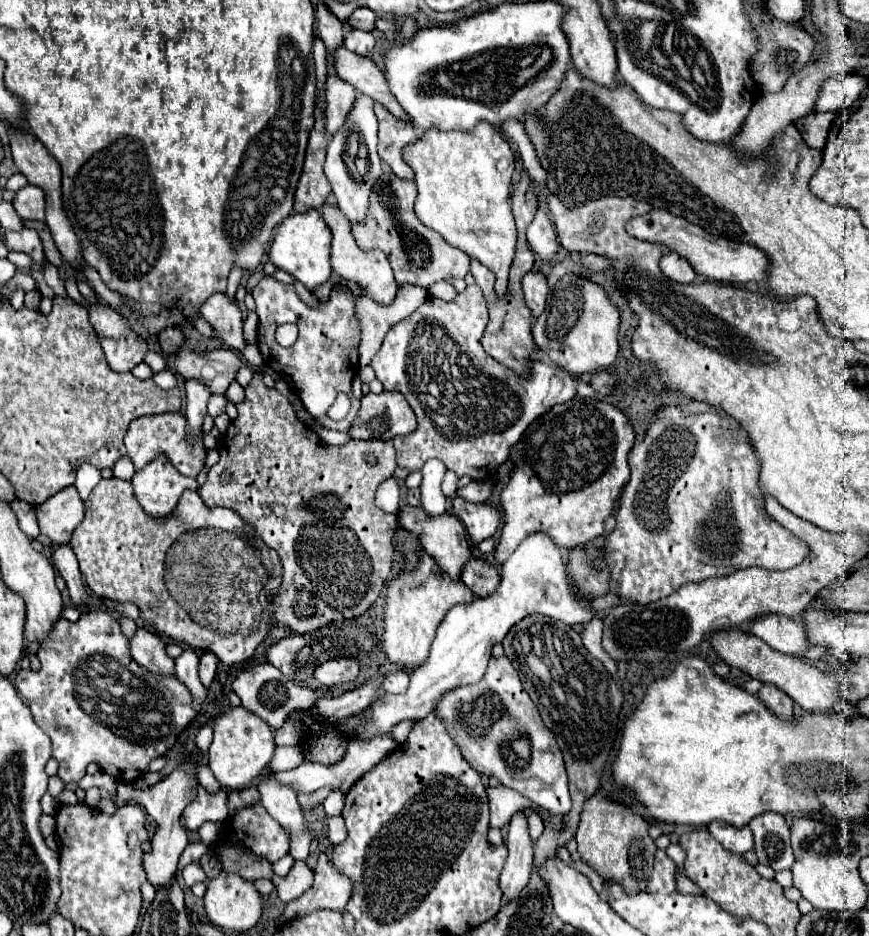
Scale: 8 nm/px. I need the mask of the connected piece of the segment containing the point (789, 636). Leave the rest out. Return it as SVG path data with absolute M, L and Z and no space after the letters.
M763 615L751 625L751 633L763 639L779 653L803 657L811 645L807 645L805 627L785 615Z

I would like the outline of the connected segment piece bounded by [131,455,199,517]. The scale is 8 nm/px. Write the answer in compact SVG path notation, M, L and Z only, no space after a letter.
M159 455L155 461L147 463L147 467L135 471L131 481L139 503L155 517L167 517L185 489L199 487L193 477L181 475L165 455Z

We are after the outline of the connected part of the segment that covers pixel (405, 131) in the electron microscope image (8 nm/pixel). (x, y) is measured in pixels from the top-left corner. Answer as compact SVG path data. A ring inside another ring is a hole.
M375 103L375 115L379 119L379 157L393 169L401 179L415 179L415 171L403 163L403 147L415 143L419 137L413 123L395 119L383 105Z

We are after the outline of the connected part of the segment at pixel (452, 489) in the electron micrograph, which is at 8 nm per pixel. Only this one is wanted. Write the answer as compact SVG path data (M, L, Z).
M452 470L447 471L441 484L442 491L446 497L454 496L458 488L458 480L459 478Z

